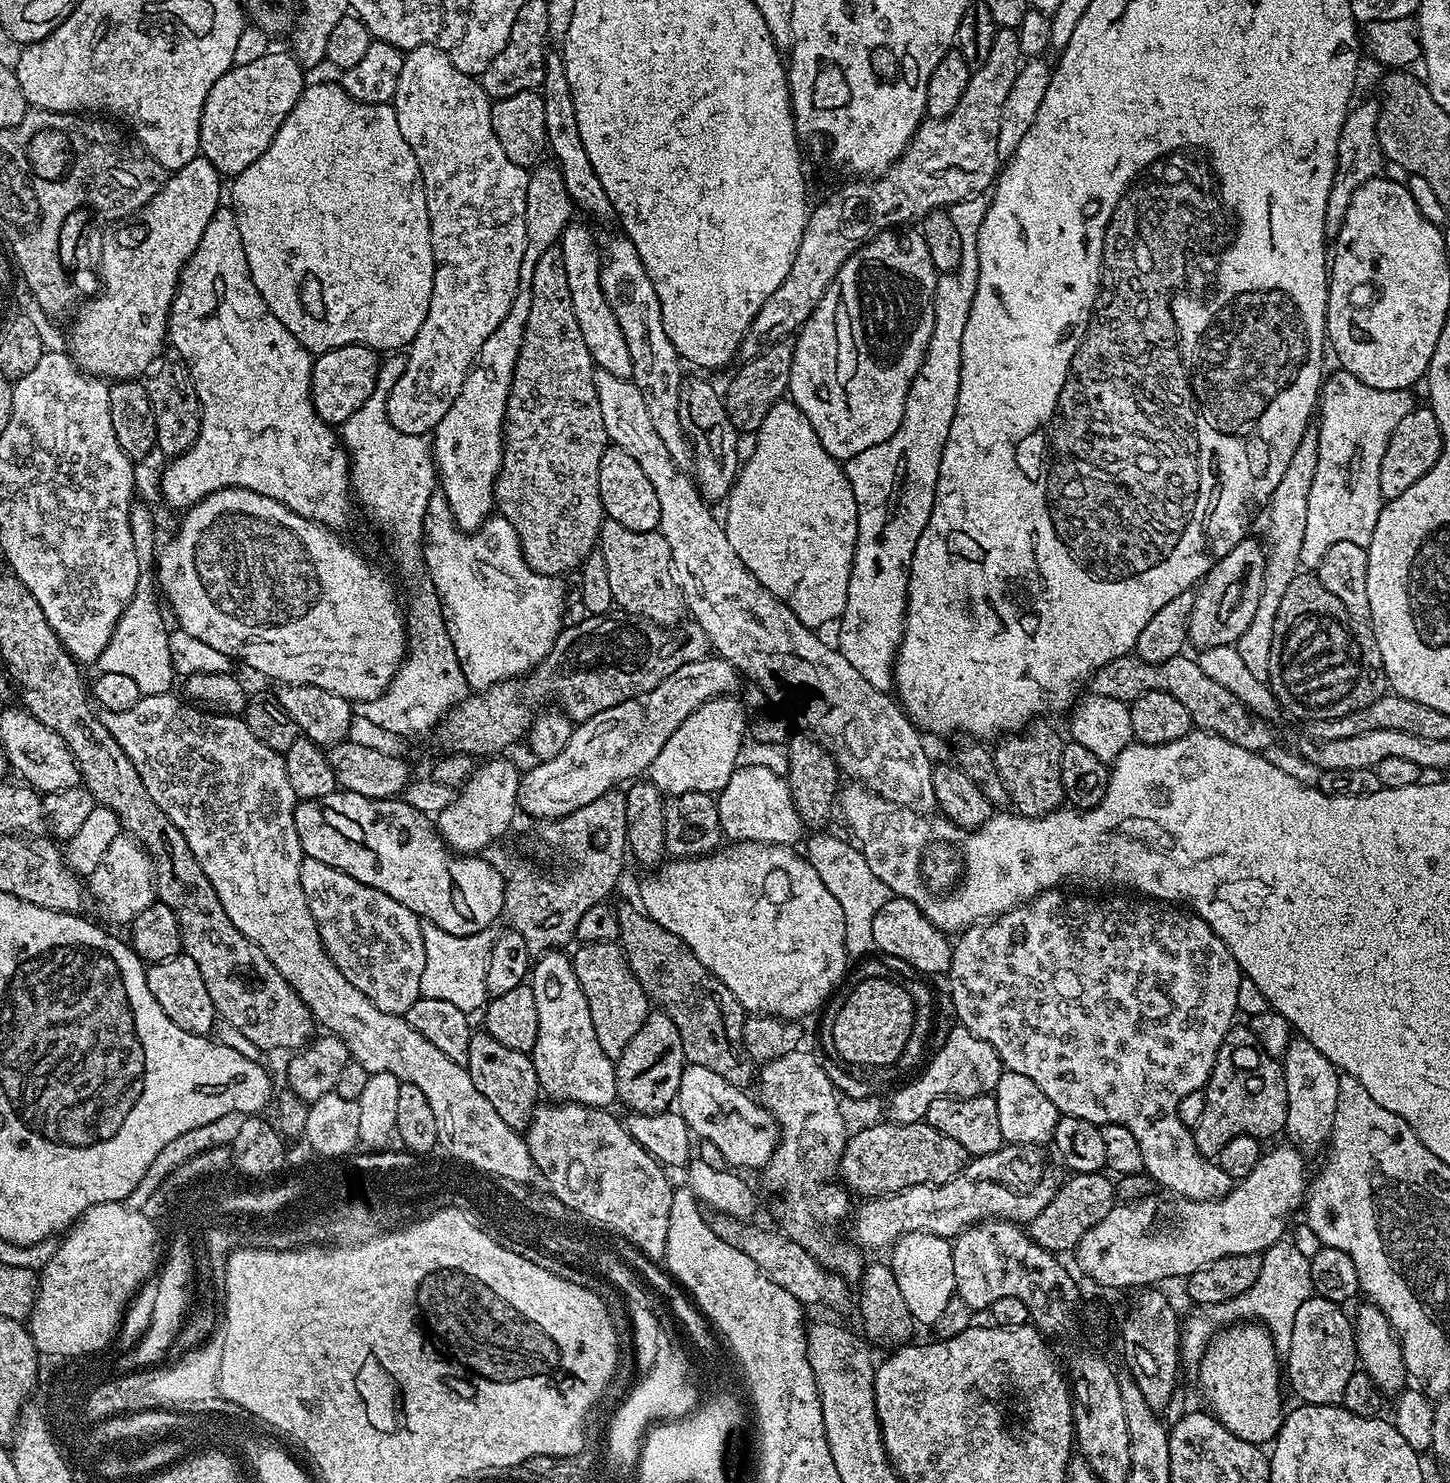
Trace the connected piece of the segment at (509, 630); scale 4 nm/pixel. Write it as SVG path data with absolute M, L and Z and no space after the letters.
M433 494L430 498L430 506L426 506L426 518L424 519L424 557L426 566L430 570L430 578L434 582L434 590L438 590L442 618L446 622L446 634L450 634L450 642L454 646L454 654L458 654L458 666L462 666L462 674L466 678L469 689L473 693L484 692L494 684L502 684L513 678L520 678L523 672L531 673L537 664L541 664L546 654L554 646L564 620L564 580L559 576L547 576L538 574L524 561L522 546L514 526L506 522L506 518L499 514L493 514L485 520L484 525L475 534L466 534L461 528L456 527L456 520L452 516L450 506L443 494Z

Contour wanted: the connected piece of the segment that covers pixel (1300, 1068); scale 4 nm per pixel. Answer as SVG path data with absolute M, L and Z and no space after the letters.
M1294 1038L1288 1043L1286 1054L1282 1057L1282 1067L1286 1078L1288 1103L1284 1132L1292 1139L1289 1141L1302 1146L1305 1153L1312 1152L1316 1144L1322 1143L1323 1140L1325 1143L1332 1135L1338 1069L1303 1038Z

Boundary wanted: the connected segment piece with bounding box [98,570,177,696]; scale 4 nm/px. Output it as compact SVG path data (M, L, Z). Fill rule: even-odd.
M148 570L141 571L138 586L134 590L134 598L130 598L126 610L116 623L116 629L106 650L102 650L98 661L100 672L127 674L138 685L141 696L157 696L169 691L173 687L172 680L177 679L170 658L169 629L164 628L163 611L165 612L165 609L158 595L155 575ZM160 604L162 609L160 609Z

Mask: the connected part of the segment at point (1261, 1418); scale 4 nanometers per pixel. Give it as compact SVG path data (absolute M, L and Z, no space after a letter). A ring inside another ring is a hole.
M1236 1322L1221 1327L1208 1341L1198 1371L1200 1388L1204 1391L1205 1402L1209 1404L1207 1407L1211 1415L1226 1426L1226 1430L1251 1444L1264 1446L1275 1441L1280 1432L1280 1421L1286 1412L1286 1388L1282 1383L1281 1357L1263 1324Z

